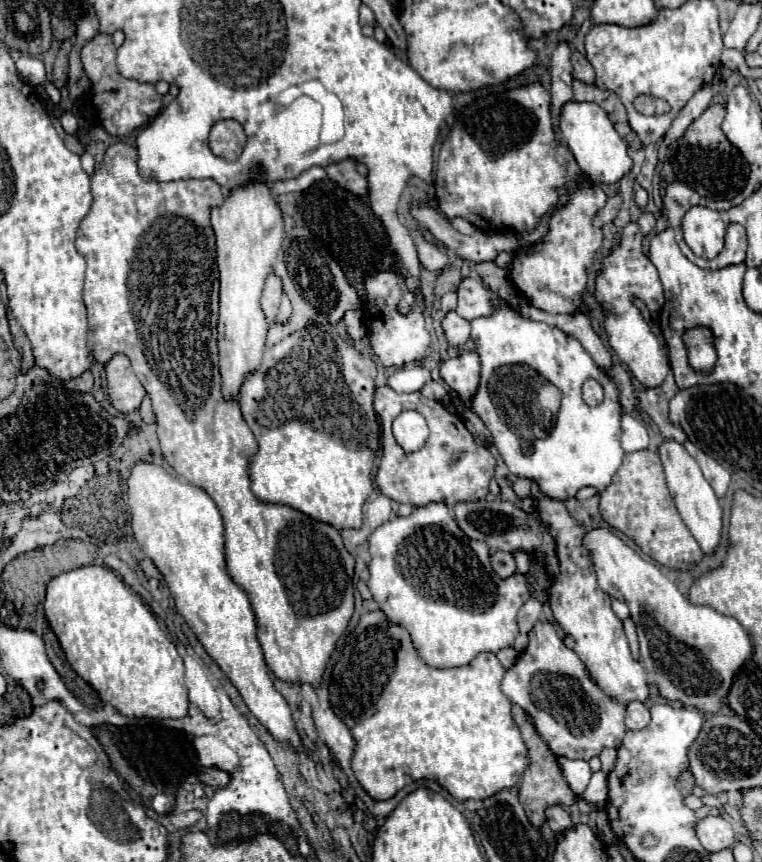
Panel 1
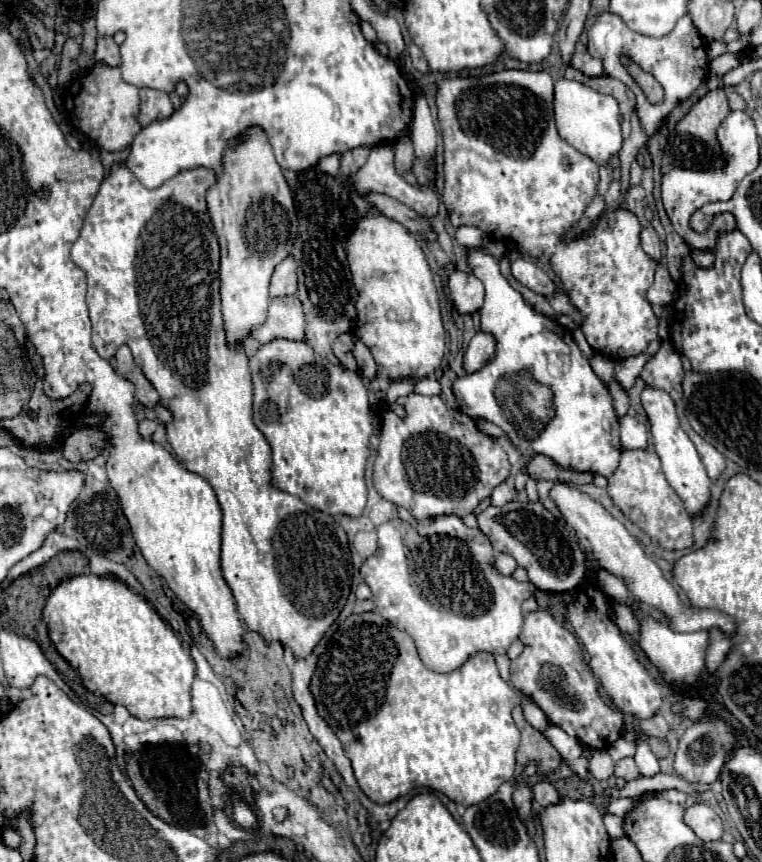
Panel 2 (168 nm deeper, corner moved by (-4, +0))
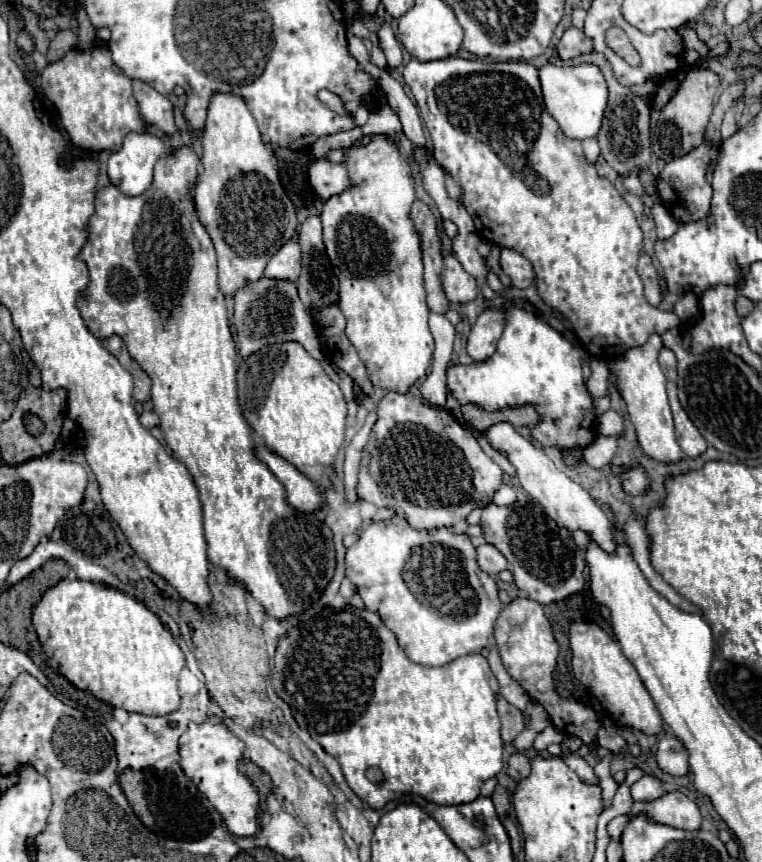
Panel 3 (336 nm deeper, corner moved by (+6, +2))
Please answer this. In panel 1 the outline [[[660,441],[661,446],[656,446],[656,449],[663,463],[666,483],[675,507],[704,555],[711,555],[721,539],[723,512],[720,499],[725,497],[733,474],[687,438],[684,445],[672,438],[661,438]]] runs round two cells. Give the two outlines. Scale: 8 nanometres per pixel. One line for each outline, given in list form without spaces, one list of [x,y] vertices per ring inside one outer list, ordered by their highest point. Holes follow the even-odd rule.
[[[661,438],[660,441],[661,446],[656,446],[656,449],[663,463],[666,483],[675,502],[675,507],[704,555],[711,555],[715,552],[721,539],[723,512],[720,498],[715,495],[711,484],[703,476],[699,463],[689,455],[684,445],[672,438]]]
[[[687,438],[684,442],[684,448],[686,448],[689,455],[695,458],[697,463],[699,463],[699,467],[701,471],[703,471],[703,476],[705,476],[707,482],[711,484],[715,495],[723,499],[727,493],[727,489],[730,487],[733,474],[730,474],[726,468],[723,468],[717,460],[711,458],[711,456],[707,456],[703,450],[700,450]]]

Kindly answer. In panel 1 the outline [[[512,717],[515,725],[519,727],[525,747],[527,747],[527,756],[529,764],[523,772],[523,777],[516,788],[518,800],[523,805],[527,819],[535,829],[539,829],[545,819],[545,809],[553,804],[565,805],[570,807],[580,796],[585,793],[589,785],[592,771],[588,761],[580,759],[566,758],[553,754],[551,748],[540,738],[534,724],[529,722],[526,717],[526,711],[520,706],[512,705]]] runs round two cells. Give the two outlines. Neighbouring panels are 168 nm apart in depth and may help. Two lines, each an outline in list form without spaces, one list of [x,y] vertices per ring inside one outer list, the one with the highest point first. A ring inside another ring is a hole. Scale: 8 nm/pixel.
[[[512,705],[512,717],[515,725],[519,727],[525,747],[527,747],[527,756],[529,764],[523,772],[523,777],[516,788],[518,800],[523,805],[527,819],[535,829],[539,829],[545,819],[545,809],[553,804],[565,805],[570,807],[576,802],[578,796],[569,788],[567,781],[563,778],[558,758],[553,754],[551,748],[540,738],[534,724],[529,722],[526,717],[526,711],[520,706]]]
[[[557,756],[557,758],[563,778],[567,781],[569,788],[580,798],[585,793],[592,775],[588,761],[580,759],[573,760],[565,756]]]

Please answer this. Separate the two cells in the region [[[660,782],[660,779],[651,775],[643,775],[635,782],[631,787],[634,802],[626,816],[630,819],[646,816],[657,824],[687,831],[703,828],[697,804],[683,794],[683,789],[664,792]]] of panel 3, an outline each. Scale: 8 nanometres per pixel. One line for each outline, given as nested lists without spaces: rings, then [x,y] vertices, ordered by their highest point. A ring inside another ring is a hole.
[[[643,775],[639,781],[631,787],[631,794],[634,801],[655,800],[665,794],[660,784],[661,780],[651,775]]]
[[[681,788],[672,792],[665,791],[655,800],[634,801],[626,816],[630,819],[646,816],[657,824],[687,831],[697,831],[704,826],[701,824],[701,812],[697,804],[689,800]]]

